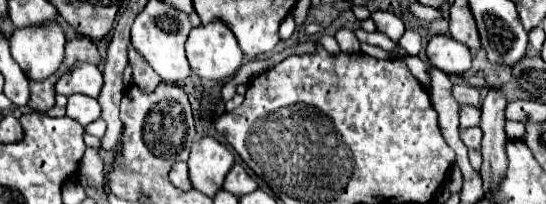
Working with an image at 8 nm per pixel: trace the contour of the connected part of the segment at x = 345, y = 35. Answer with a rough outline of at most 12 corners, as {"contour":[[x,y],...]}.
{"contour":[[338,30],[342,52],[354,54],[360,50],[360,42],[352,30]]}

